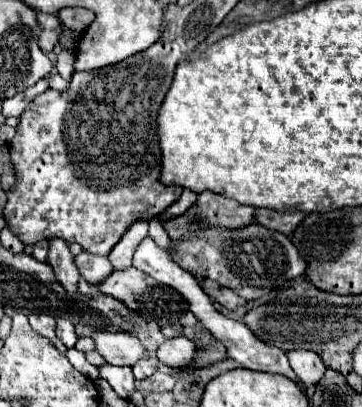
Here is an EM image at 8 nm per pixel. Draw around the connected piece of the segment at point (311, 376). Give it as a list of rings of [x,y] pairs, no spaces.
[[[295,351],[287,353],[291,369],[297,373],[297,381],[303,385],[301,389],[307,389],[311,385],[317,385],[325,373],[325,363],[317,353],[311,351]]]

